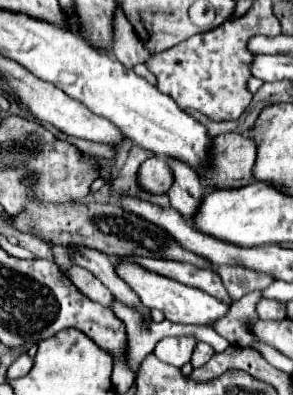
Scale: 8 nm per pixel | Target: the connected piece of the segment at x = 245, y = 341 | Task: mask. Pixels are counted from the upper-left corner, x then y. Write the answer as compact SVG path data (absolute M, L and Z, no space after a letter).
M252 291L252 293L244 295L242 299L232 303L228 317L216 321L212 327L234 345L250 347L250 345L258 343L252 329L254 329L254 323L258 321L256 303L260 299L262 299L262 291Z

